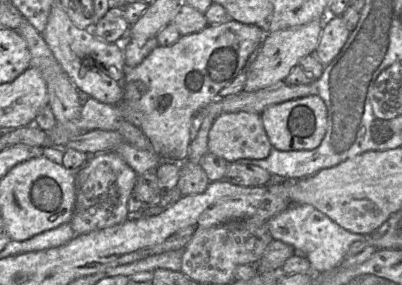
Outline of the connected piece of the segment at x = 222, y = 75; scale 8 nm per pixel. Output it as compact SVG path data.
M231 19L225 23L208 25L197 33L182 35L172 45L157 46L140 64L131 68L126 67L124 95L120 104L110 105L89 98L83 103L79 117L66 122L57 122L52 129L46 131L51 147L64 148L70 140L94 129L118 130L119 123L126 120L141 129L149 138L153 151L162 161L185 161L195 128L201 118L201 111L219 98L220 91L236 78L249 55L261 45L265 34L256 25L247 25Z

